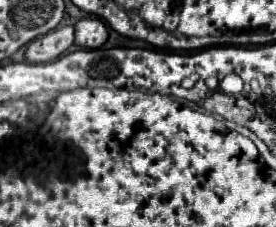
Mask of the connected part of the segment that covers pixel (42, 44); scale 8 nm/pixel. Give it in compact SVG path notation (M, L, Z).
M74 26L56 28L34 42L28 44L26 60L28 62L50 62L62 56L74 44Z

